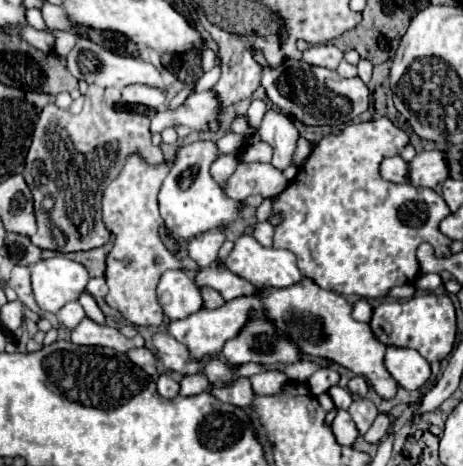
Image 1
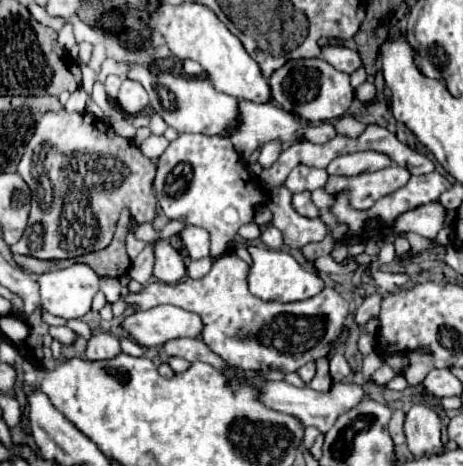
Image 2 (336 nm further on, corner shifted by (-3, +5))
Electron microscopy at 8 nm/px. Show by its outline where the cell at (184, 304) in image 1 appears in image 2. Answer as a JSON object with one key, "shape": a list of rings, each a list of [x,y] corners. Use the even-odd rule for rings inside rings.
{"shape":[[[157,239],[153,241],[153,251],[155,251],[155,267],[153,275],[163,281],[163,283],[179,283],[185,277],[185,265],[181,255],[169,245],[167,239]]]}

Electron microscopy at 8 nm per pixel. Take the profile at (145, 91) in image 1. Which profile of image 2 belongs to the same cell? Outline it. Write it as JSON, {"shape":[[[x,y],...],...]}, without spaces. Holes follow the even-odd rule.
{"shape":[[[125,79],[121,89],[119,89],[117,103],[119,103],[123,113],[135,115],[135,113],[143,111],[149,105],[149,97],[147,97],[147,91],[143,89],[143,85],[139,81]]]}

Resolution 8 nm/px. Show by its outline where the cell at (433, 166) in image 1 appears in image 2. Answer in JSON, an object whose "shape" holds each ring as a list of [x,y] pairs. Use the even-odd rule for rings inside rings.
{"shape":[[[393,165],[381,171],[361,173],[353,177],[331,175],[323,189],[329,195],[339,195],[341,191],[347,191],[351,207],[365,211],[365,209],[371,209],[377,199],[401,189],[409,181],[409,177],[411,177],[409,171]]]}

